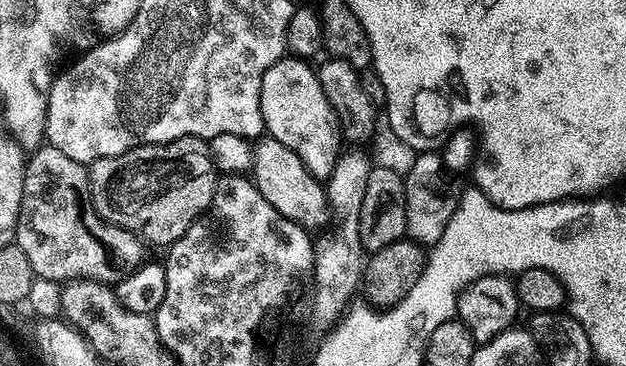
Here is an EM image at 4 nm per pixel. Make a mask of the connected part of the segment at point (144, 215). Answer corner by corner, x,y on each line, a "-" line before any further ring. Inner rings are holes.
182,137
181,139
173,139
169,143
161,143
160,145
142,145
136,149
125,151
121,155
97,159
87,166
87,182
89,183
89,191
91,192
91,206
95,208
97,216
111,225
116,225
125,231
135,234
136,237
146,242
148,246
163,245
162,247
170,247
177,239
181,239
181,235
185,235
189,231
192,223
198,221
211,208
211,200
215,194
216,180
217,168
215,160
212,157
208,142
201,137

